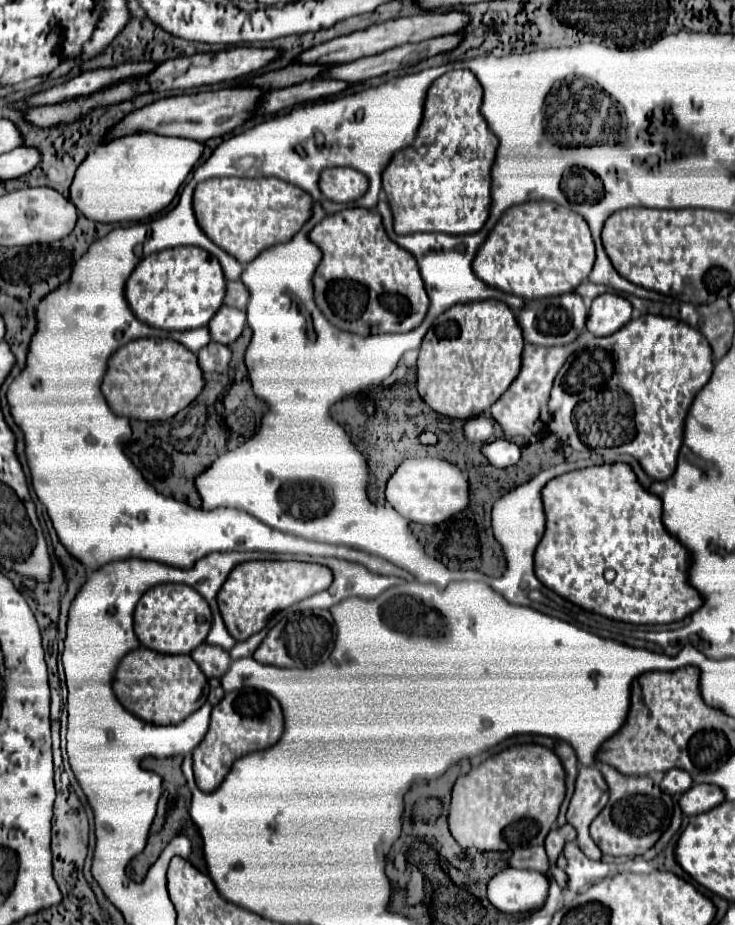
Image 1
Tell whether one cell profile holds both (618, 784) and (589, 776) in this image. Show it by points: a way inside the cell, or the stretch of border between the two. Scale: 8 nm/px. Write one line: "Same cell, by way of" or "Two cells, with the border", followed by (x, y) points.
Two cells, with the border (597, 766), (608, 784), (609, 799), (604, 809), (590, 823), (589, 834), (604, 855)

